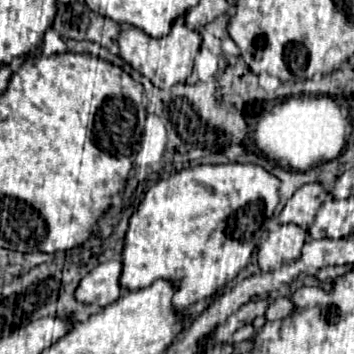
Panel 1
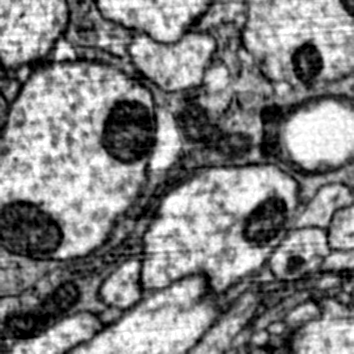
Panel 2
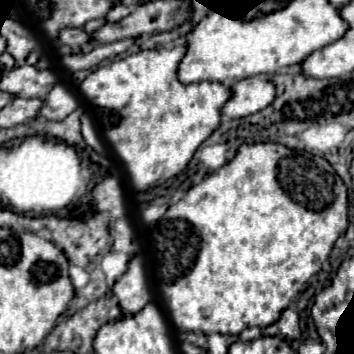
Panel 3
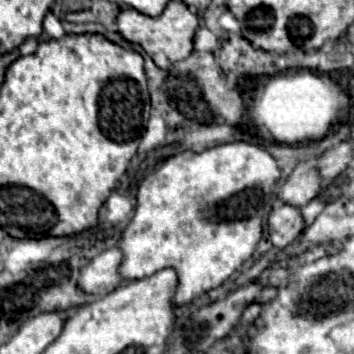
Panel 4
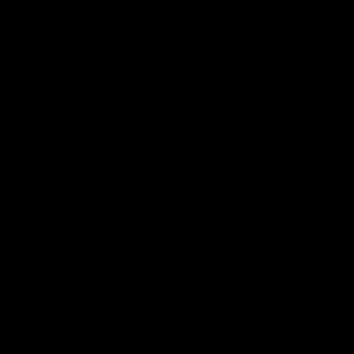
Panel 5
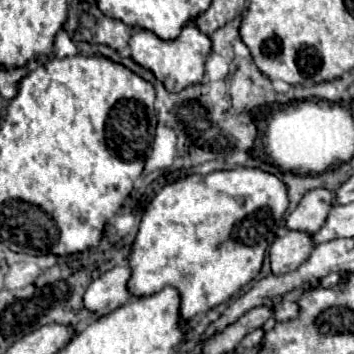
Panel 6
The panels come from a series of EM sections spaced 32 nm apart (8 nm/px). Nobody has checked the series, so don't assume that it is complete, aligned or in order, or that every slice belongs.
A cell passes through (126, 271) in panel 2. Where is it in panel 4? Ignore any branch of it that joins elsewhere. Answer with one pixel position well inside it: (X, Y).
(100, 276)

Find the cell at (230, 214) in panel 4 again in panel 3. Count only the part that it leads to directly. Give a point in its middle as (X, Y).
(132, 123)

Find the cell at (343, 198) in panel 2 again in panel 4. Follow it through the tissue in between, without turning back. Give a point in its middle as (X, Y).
(299, 189)

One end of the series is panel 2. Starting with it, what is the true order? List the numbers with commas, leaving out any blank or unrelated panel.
2, 1, 6, 3, 4

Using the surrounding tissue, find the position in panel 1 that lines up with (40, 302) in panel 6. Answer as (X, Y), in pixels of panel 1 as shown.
(28, 297)

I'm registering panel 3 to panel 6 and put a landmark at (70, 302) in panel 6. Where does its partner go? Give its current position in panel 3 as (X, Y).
(284, 95)

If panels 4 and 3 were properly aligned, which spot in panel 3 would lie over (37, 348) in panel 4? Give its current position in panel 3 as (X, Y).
(343, 45)

